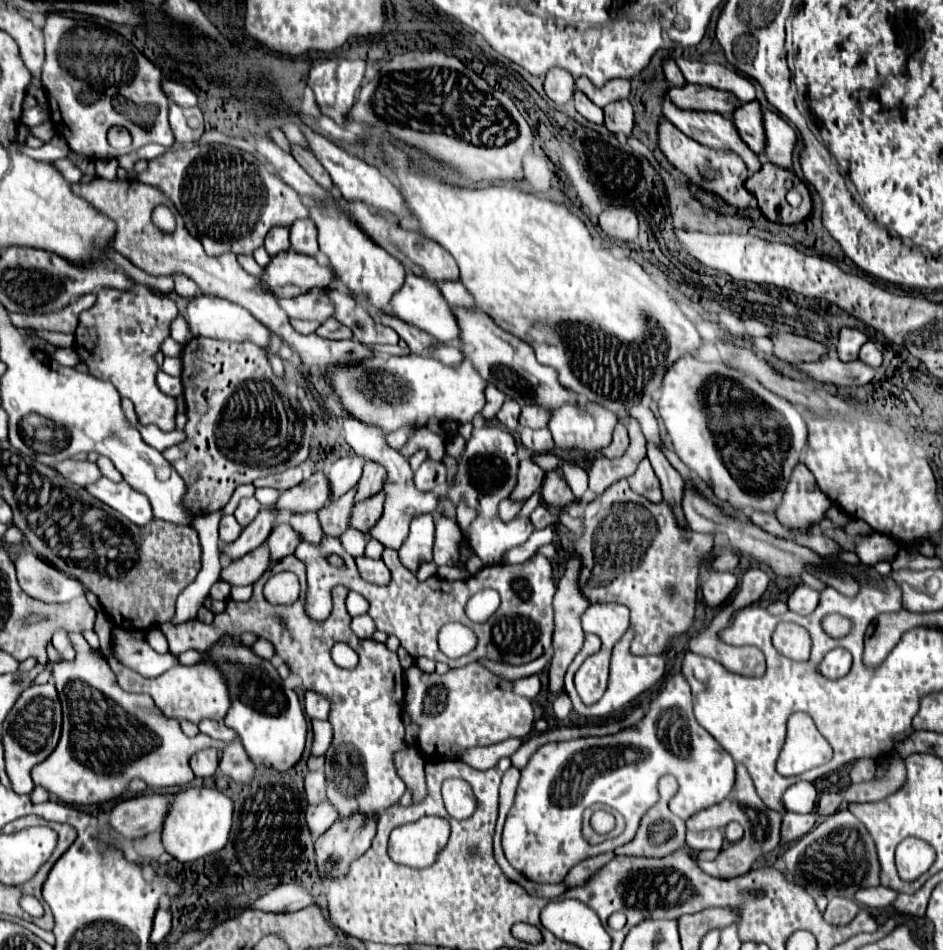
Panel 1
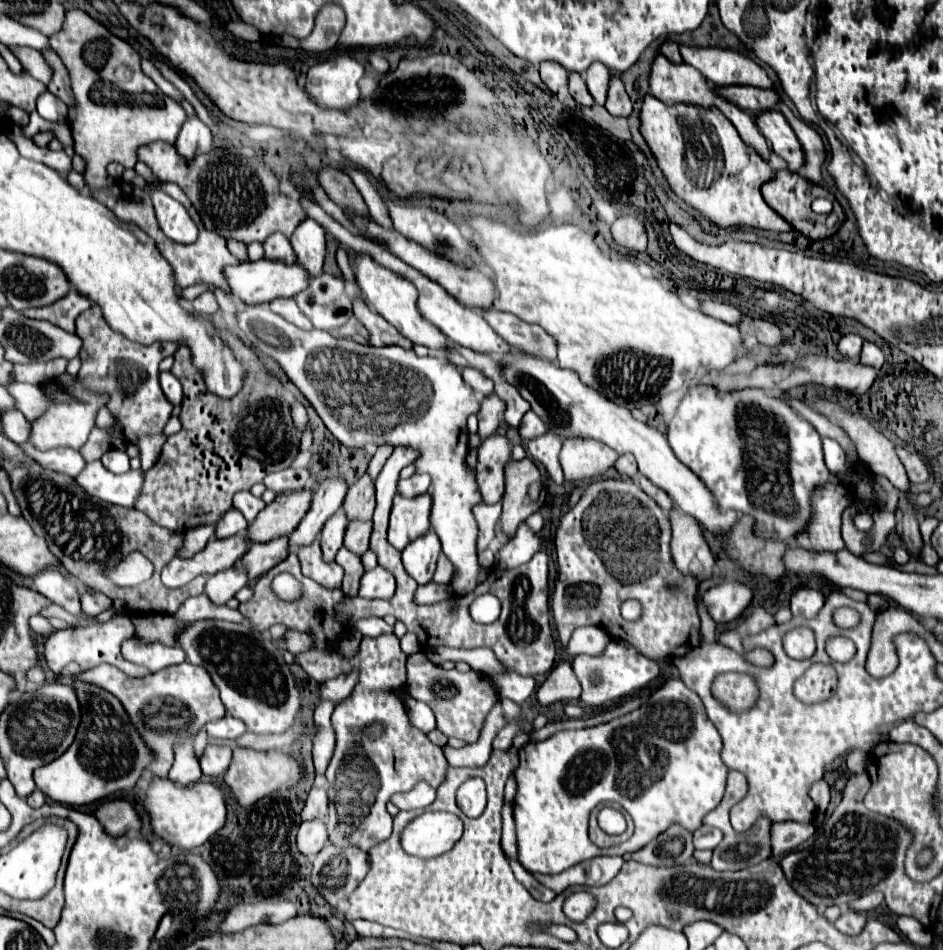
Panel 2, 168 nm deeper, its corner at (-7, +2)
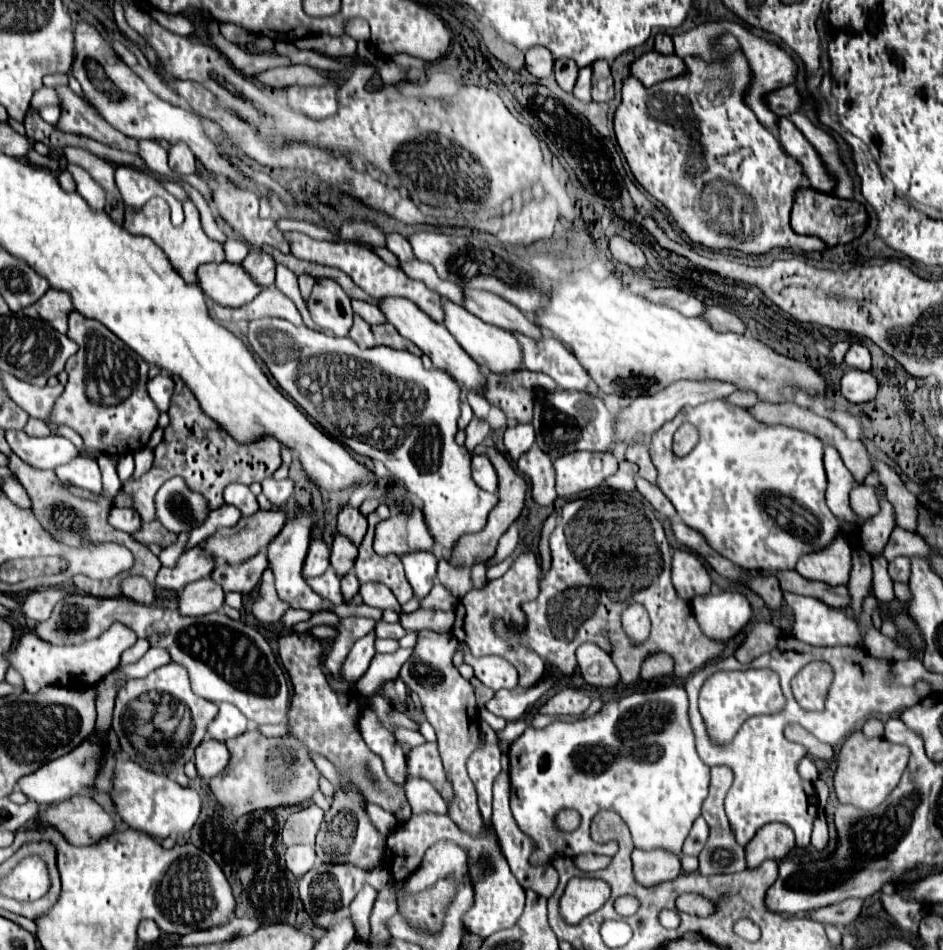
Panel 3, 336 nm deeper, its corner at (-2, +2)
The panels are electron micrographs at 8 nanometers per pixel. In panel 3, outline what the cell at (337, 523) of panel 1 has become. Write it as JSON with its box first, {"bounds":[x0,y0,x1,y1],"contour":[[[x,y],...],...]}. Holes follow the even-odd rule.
{"bounds":[303,540,329,578],"contour":[[[311,540],[307,560],[303,562],[303,578],[321,576],[329,568],[329,546],[323,540]]]}

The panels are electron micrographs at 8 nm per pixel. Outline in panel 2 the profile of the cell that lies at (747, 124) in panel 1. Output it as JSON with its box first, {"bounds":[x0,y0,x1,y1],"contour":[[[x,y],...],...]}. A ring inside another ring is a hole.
{"bounds":[756,110,804,172],"contour":[[[768,110],[756,114],[756,126],[764,138],[772,144],[772,150],[788,162],[788,170],[798,172],[802,168],[804,156],[800,142],[796,140],[790,124],[778,110]]]}

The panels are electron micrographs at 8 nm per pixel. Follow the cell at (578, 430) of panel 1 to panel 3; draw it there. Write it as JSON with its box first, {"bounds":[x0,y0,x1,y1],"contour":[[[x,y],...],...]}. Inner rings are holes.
{"bounds":[555,452,617,498],"contour":[[[571,452],[555,460],[557,496],[569,498],[597,488],[617,472],[617,458],[611,452]]]}

